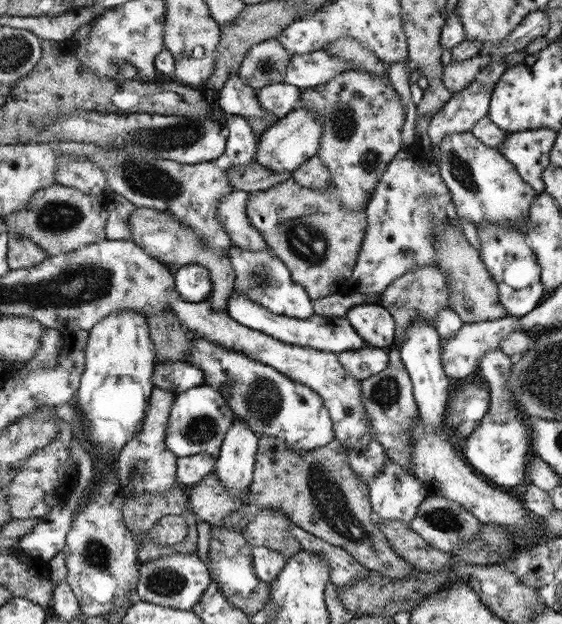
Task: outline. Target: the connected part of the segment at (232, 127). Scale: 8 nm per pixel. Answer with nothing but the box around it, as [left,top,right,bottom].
[225,115,257,168]

